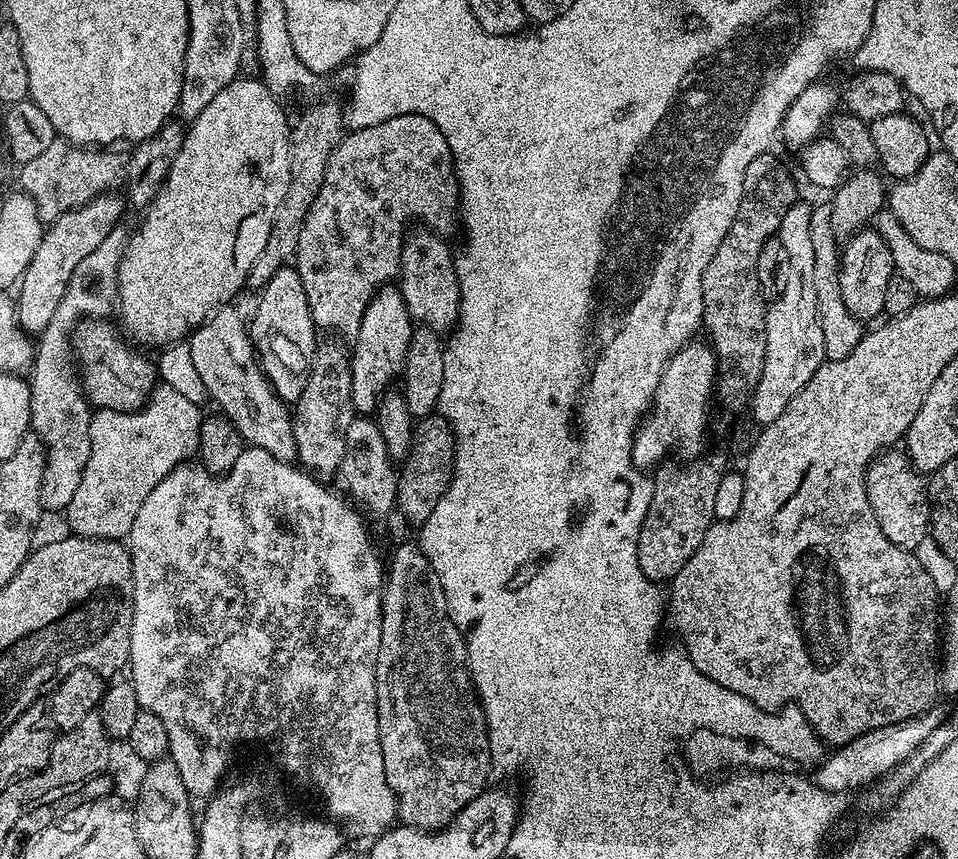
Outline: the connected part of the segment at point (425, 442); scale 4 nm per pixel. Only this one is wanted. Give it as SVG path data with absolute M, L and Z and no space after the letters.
M433 414L415 421L412 449L408 451L398 468L396 477L396 508L413 526L419 526L430 518L438 498L446 494L452 481L452 463L456 457L456 436L443 416Z

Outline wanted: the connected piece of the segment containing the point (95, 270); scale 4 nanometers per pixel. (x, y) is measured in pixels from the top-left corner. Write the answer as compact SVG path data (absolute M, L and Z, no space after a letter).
M124 226L110 230L106 239L87 258L78 262L74 274L70 274L70 286L66 286L66 294L62 302L58 302L58 310L54 310L54 318L50 318L50 322L38 336L28 389L32 419L30 428L43 442L44 451L48 453L42 486L45 509L66 508L77 493L78 484L82 482L83 470L91 452L90 422L94 409L80 387L78 368L74 363L74 344L72 348L72 340L68 335L83 316L108 316L111 312L113 315L114 305L118 300L118 266L124 257L129 235L129 229L124 229Z

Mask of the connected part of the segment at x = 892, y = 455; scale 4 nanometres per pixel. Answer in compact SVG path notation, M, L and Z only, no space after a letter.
M893 446L881 451L880 455L868 465L866 474L866 494L870 498L870 510L882 526L882 534L894 542L894 546L914 550L927 537L932 523L932 507L928 505L926 480L917 472L909 460L907 451Z

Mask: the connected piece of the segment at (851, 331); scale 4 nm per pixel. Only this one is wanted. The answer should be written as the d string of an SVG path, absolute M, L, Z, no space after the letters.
M831 203L815 205L810 216L810 239L814 246L814 294L818 294L818 314L822 322L822 342L824 355L829 360L846 358L854 346L864 337L865 325L850 310L846 310L846 302L842 302L842 290L838 286L840 273L840 244L834 238L834 226L830 223Z

